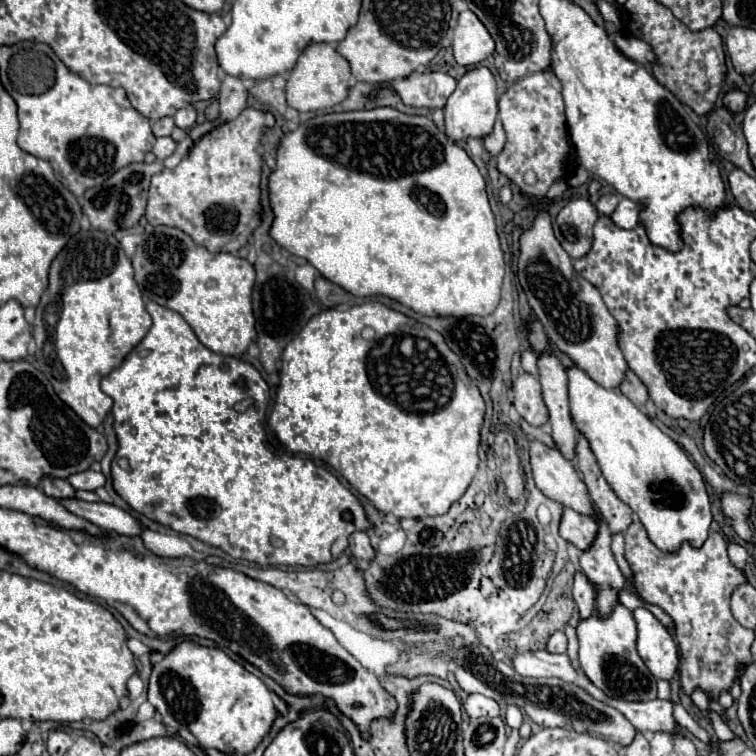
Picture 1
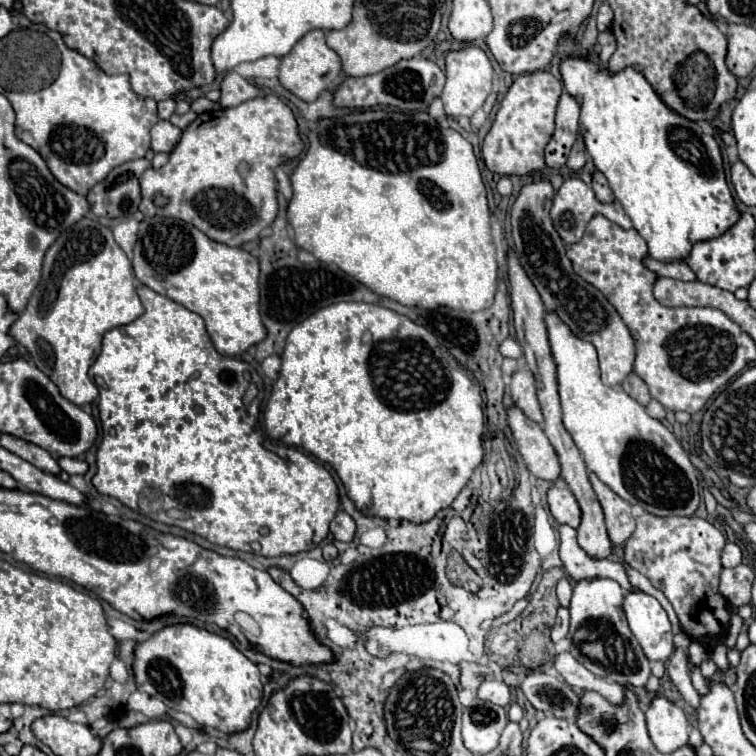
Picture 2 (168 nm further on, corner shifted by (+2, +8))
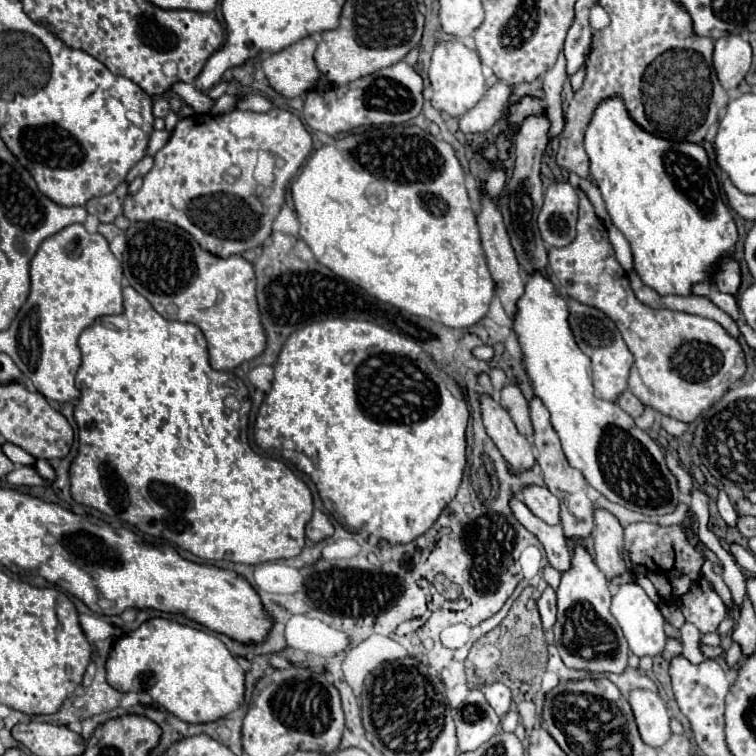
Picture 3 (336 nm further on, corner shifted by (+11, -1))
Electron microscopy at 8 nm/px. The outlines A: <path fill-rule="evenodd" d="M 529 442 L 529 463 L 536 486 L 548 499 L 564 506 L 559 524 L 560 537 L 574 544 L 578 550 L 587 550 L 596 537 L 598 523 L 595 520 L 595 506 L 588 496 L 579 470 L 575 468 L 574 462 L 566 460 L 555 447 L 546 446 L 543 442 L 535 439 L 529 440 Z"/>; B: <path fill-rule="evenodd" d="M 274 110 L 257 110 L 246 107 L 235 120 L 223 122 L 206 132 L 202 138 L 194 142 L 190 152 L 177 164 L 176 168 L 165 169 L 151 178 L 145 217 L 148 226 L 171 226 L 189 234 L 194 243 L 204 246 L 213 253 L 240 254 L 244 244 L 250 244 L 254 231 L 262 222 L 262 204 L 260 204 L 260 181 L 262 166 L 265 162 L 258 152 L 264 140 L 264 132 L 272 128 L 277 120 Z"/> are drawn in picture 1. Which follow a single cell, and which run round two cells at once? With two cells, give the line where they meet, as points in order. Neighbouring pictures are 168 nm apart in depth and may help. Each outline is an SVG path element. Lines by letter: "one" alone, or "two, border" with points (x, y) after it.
A: two, border (564, 507), (571, 507), (580, 513), (594, 518)
B: one

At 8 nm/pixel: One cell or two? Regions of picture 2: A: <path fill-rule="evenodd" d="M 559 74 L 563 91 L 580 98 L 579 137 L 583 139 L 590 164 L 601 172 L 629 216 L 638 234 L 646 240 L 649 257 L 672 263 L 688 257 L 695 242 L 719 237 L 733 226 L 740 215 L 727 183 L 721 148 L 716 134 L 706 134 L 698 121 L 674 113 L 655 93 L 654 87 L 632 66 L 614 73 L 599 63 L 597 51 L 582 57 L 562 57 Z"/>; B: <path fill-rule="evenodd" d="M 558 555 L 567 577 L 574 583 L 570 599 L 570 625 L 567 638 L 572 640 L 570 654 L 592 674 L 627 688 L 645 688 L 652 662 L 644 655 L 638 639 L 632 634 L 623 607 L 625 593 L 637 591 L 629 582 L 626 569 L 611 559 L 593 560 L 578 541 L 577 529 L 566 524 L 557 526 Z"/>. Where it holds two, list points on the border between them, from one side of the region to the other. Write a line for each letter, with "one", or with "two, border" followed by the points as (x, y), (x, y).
A: one
B: two, border (574, 584), (582, 578), (603, 577), (613, 579), (625, 592)

